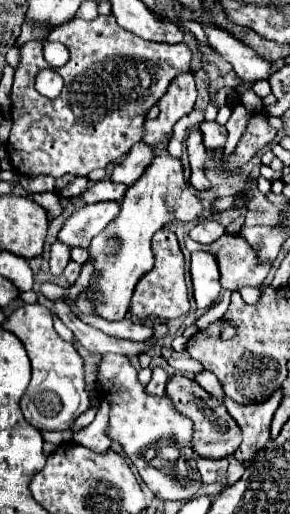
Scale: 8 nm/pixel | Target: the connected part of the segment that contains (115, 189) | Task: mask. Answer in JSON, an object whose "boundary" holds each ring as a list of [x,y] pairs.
{"boundary":[[[97,181],[85,193],[85,203],[99,203],[99,201],[121,201],[125,195],[125,185],[111,183],[111,181]]]}

